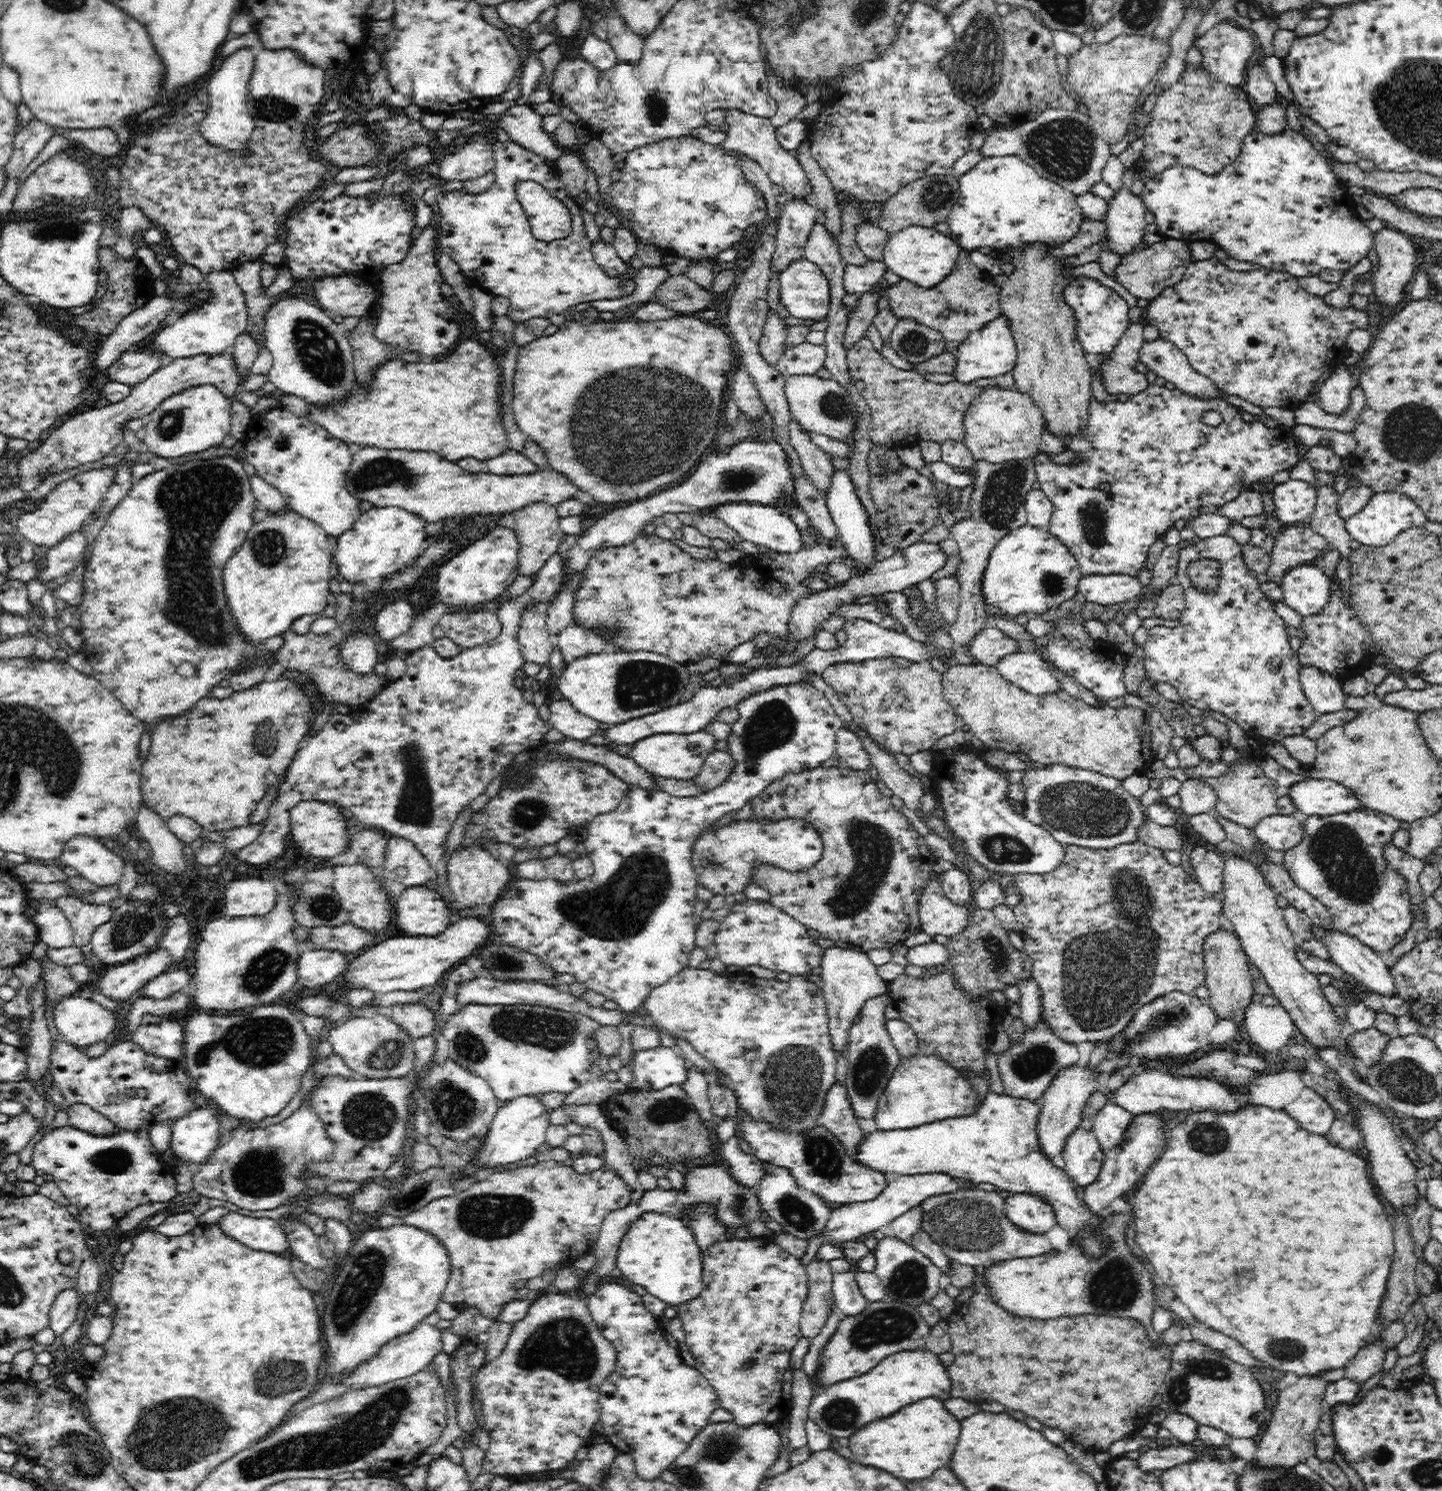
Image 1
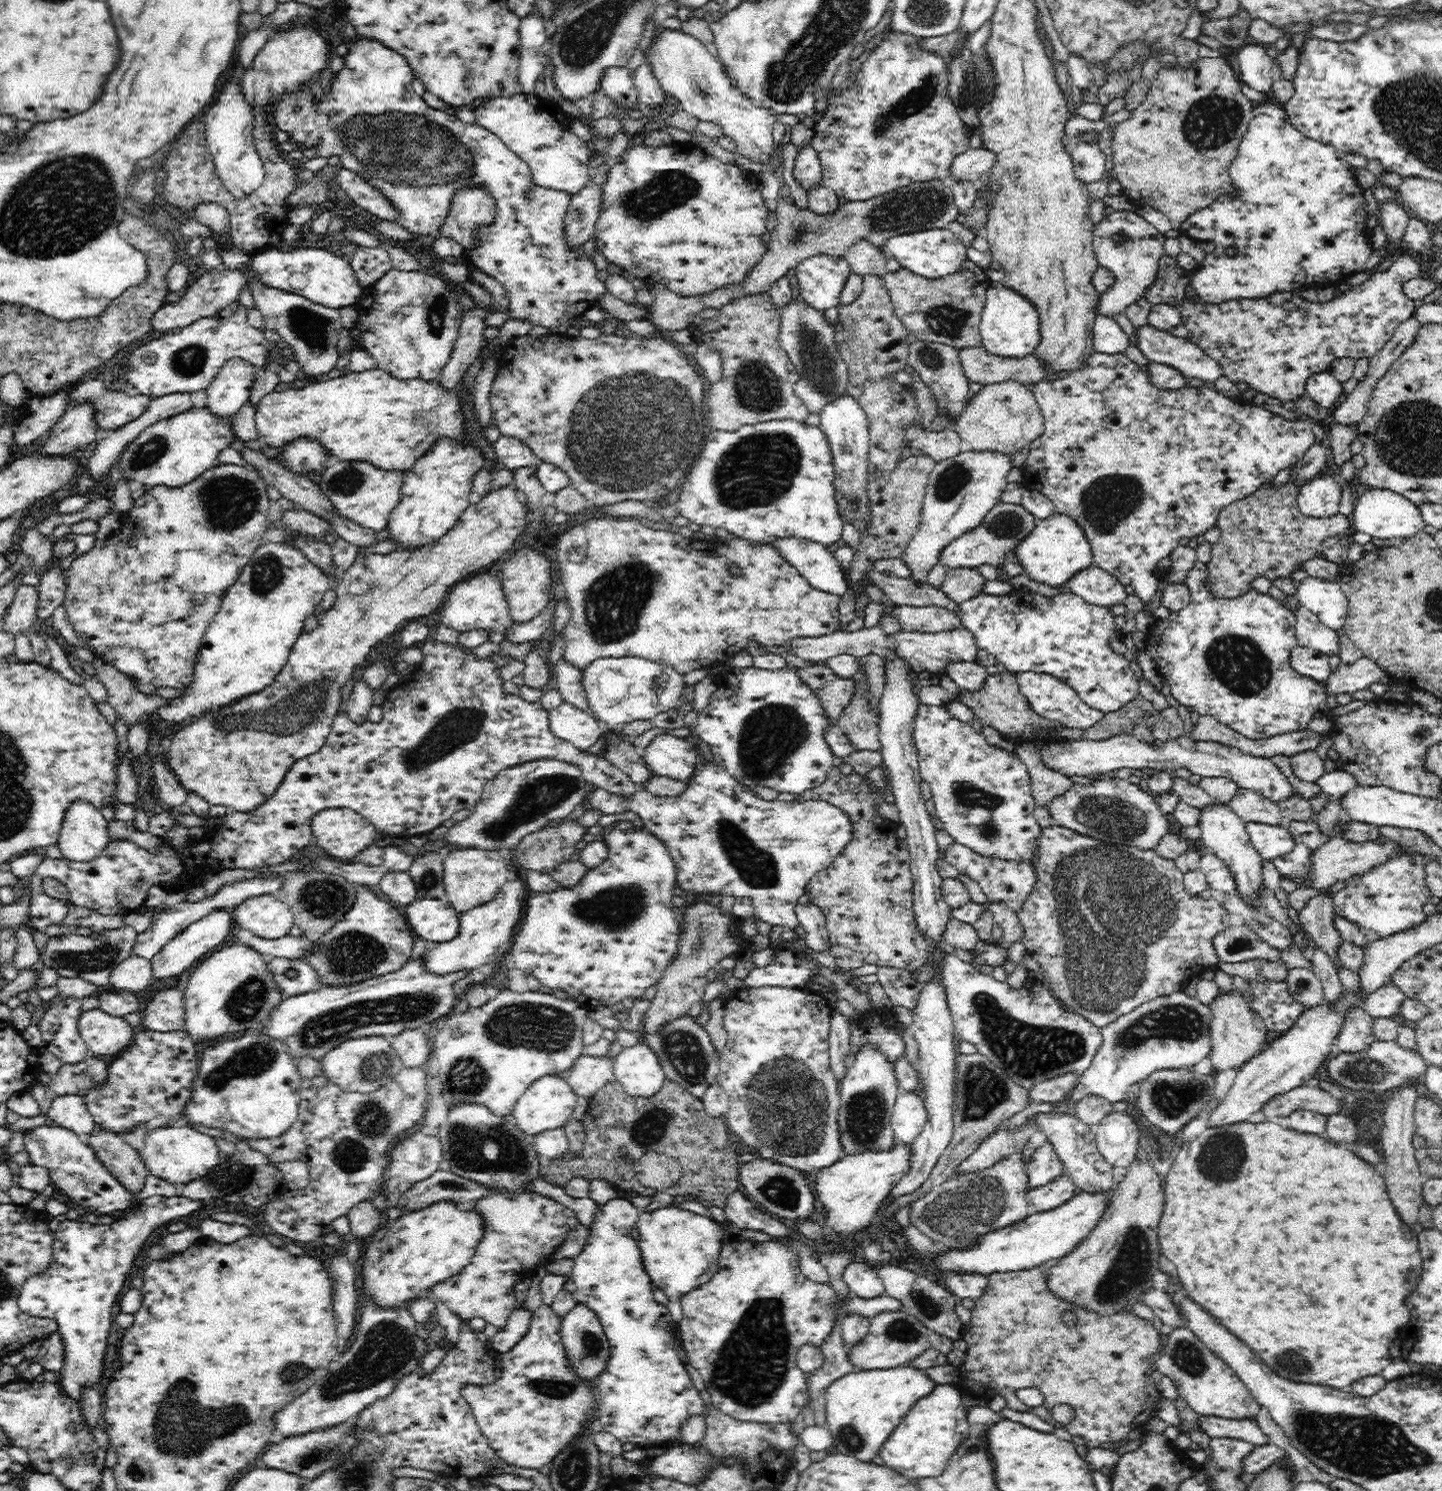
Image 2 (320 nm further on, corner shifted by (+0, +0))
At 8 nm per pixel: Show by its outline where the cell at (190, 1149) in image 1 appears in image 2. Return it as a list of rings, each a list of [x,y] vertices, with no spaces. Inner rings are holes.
[[[179,1124],[178,1127],[156,1128],[154,1131],[147,1132],[140,1157],[148,1167],[150,1175],[172,1184],[184,1184],[194,1179],[204,1178],[208,1172],[212,1172],[212,1168],[216,1168],[223,1162],[222,1152],[219,1151],[215,1138],[198,1132],[186,1124]]]

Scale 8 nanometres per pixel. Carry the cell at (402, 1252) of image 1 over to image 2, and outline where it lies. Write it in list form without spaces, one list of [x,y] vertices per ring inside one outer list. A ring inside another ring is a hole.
[[[436,1202],[436,1204],[432,1204],[432,1206],[428,1206],[422,1210],[402,1215],[398,1218],[398,1222],[390,1228],[390,1232],[388,1232],[388,1234],[384,1234],[384,1238],[382,1238],[380,1242],[370,1244],[370,1246],[368,1246],[368,1250],[366,1250],[366,1254],[364,1254],[364,1262],[362,1262],[364,1294],[366,1294],[366,1298],[368,1298],[368,1300],[374,1300],[374,1302],[368,1303],[376,1303],[378,1307],[390,1307],[391,1309],[394,1307],[404,1306],[404,1304],[408,1304],[408,1302],[410,1302],[410,1300],[414,1300],[414,1298],[422,1298],[424,1297],[424,1294],[428,1296],[428,1292],[430,1292],[433,1286],[444,1282],[446,1279],[452,1278],[452,1276],[456,1276],[456,1274],[459,1274],[468,1264],[470,1264],[471,1258],[474,1256],[475,1248],[478,1246],[478,1242],[482,1240],[482,1224],[482,1215],[478,1215],[478,1211],[471,1211],[469,1207],[456,1205],[454,1202]]]

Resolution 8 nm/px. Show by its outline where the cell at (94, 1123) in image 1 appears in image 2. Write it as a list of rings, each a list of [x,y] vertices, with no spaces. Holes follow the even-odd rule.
[[[103,1128],[84,1139],[96,1153],[98,1161],[106,1166],[108,1173],[118,1178],[130,1193],[137,1195],[141,1192],[150,1171],[144,1165],[138,1150],[126,1144],[118,1133],[106,1131]]]

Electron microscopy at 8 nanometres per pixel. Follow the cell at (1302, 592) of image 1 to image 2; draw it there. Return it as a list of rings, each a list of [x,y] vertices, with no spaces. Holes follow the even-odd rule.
[[[1309,576],[1299,582],[1295,596],[1328,628],[1344,628],[1348,599],[1338,582]]]

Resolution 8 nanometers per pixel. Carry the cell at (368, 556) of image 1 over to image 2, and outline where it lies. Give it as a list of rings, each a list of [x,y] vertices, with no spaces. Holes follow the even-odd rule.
[[[450,438],[438,439],[433,445],[432,451],[426,452],[410,470],[405,471],[405,482],[400,491],[400,500],[389,514],[386,527],[389,530],[389,537],[401,544],[401,547],[397,549],[413,551],[442,538],[451,528],[454,528],[454,524],[458,522],[464,510],[470,506],[468,496],[472,490],[472,476],[476,476],[478,470],[484,469],[484,456],[478,448],[465,448]]]

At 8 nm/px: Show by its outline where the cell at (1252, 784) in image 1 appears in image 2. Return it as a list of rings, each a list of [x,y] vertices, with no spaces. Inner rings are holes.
[[[1240,789],[1228,807],[1245,823],[1262,823],[1285,826],[1280,807],[1259,793],[1249,789]]]

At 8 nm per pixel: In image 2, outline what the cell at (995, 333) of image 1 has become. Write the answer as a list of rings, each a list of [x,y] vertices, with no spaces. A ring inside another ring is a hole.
[[[1000,282],[990,284],[985,294],[985,300],[979,324],[984,351],[1008,359],[1021,359],[1028,355],[1034,355],[1035,348],[1038,348],[1039,341],[1042,340],[1039,313],[1034,304]]]

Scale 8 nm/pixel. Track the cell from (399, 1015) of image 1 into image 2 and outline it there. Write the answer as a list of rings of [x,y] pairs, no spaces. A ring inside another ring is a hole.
[[[420,1028],[402,1030],[391,1040],[393,1049],[399,1054],[403,1065],[408,1068],[422,1066],[430,1056],[431,1037]]]

